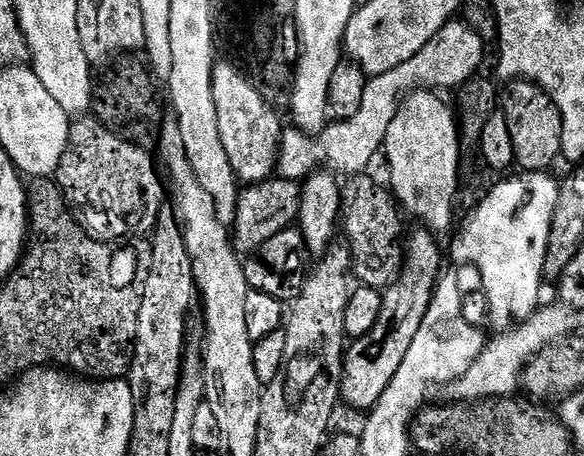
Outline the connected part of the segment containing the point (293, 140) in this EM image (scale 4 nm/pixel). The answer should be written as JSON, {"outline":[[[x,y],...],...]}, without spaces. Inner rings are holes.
{"outline":[[[462,18],[449,20],[428,42],[427,46],[408,61],[388,70],[385,74],[369,77],[364,88],[363,101],[359,113],[353,118],[329,123],[318,133],[303,131],[297,126],[285,127],[278,154],[277,175],[281,179],[302,181],[314,171],[326,167],[335,173],[351,176],[363,173],[365,168],[383,149],[399,103],[414,91],[461,89],[475,79],[478,67],[486,56],[483,33]]]}

